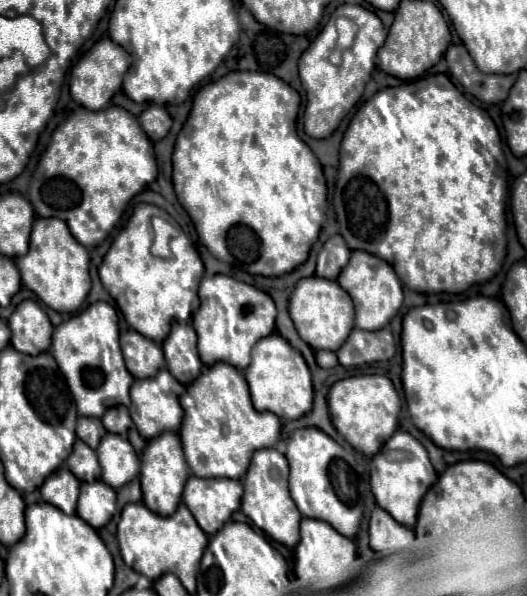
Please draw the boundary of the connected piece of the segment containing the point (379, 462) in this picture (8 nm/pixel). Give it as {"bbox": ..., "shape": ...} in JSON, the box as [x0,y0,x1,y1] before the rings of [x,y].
{"bbox":[370,429,438,529],"shape":[[[398,429],[384,443],[382,451],[378,455],[374,455],[372,463],[370,463],[370,487],[376,497],[376,503],[384,511],[388,511],[394,519],[398,519],[398,523],[402,523],[410,529],[416,525],[416,515],[418,515],[422,497],[436,483],[436,479],[438,479],[438,475],[428,459],[426,449],[422,447],[422,443],[402,429]]]}

